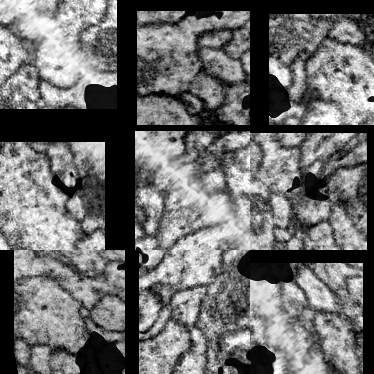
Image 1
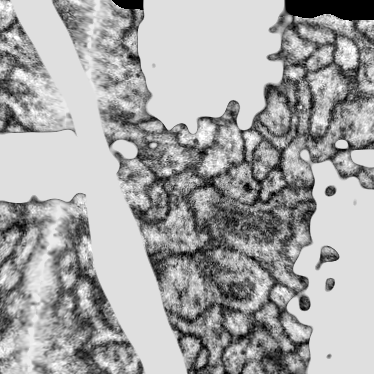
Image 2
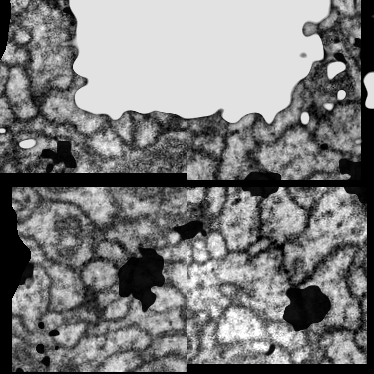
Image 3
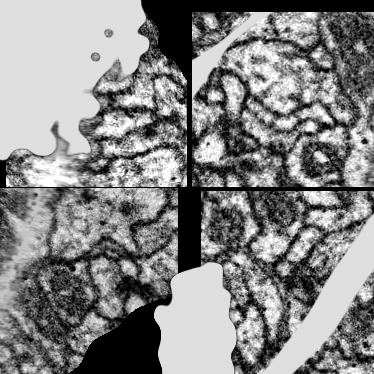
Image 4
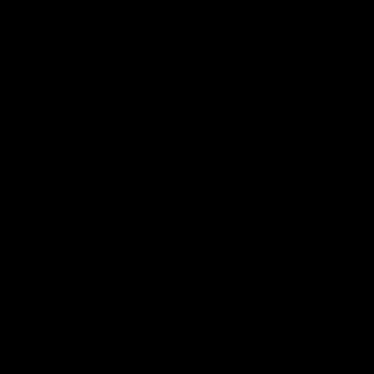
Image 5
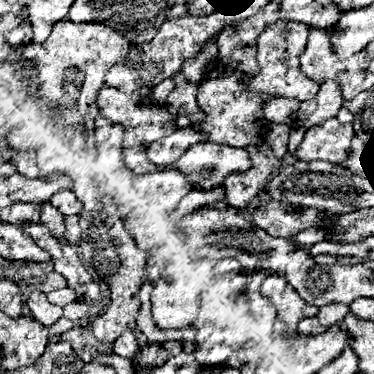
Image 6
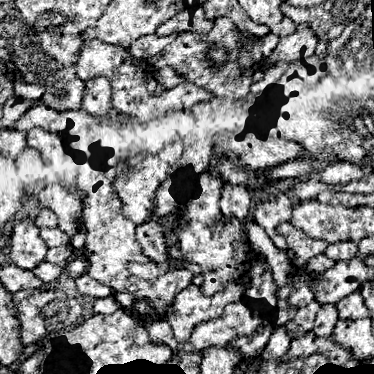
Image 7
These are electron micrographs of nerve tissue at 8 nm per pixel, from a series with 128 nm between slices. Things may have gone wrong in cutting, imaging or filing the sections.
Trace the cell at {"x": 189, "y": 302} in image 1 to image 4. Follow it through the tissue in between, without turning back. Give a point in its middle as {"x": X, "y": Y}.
{"x": 303, "y": 244}

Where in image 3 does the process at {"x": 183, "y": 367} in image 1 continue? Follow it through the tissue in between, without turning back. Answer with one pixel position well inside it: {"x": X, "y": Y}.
{"x": 18, "y": 89}

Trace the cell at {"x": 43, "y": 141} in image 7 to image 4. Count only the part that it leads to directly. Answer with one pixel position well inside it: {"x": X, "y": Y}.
{"x": 332, "y": 220}

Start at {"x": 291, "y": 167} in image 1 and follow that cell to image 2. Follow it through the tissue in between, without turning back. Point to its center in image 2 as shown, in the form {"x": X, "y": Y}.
{"x": 123, "y": 360}

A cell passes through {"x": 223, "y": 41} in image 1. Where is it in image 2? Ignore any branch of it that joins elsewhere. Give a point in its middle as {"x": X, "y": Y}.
{"x": 1, "y": 246}

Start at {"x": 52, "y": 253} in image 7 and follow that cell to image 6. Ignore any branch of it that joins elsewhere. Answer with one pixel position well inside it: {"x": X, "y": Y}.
{"x": 75, "y": 312}

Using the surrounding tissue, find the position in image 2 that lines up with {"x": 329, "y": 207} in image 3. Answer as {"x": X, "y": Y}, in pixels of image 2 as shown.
{"x": 16, "y": 59}

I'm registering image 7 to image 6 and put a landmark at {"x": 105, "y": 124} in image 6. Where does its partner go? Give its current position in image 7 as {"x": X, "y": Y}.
{"x": 93, "y": 75}

